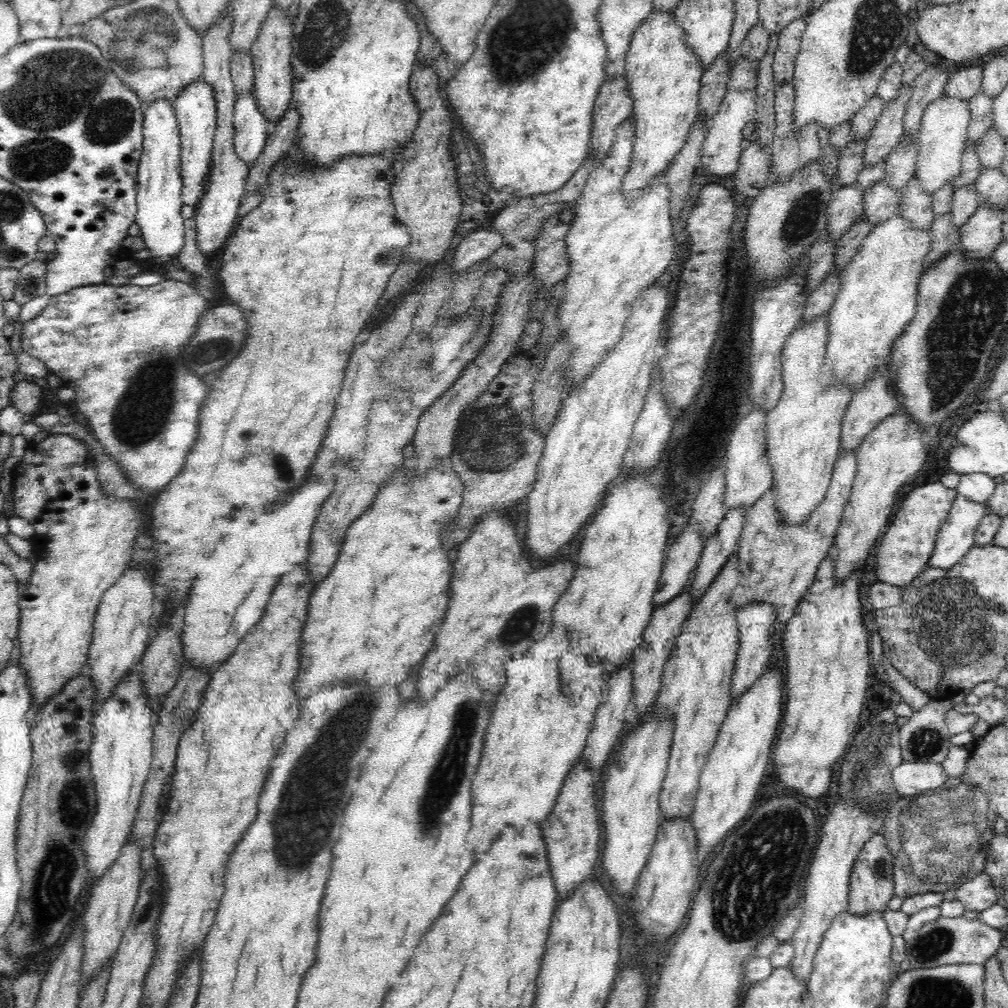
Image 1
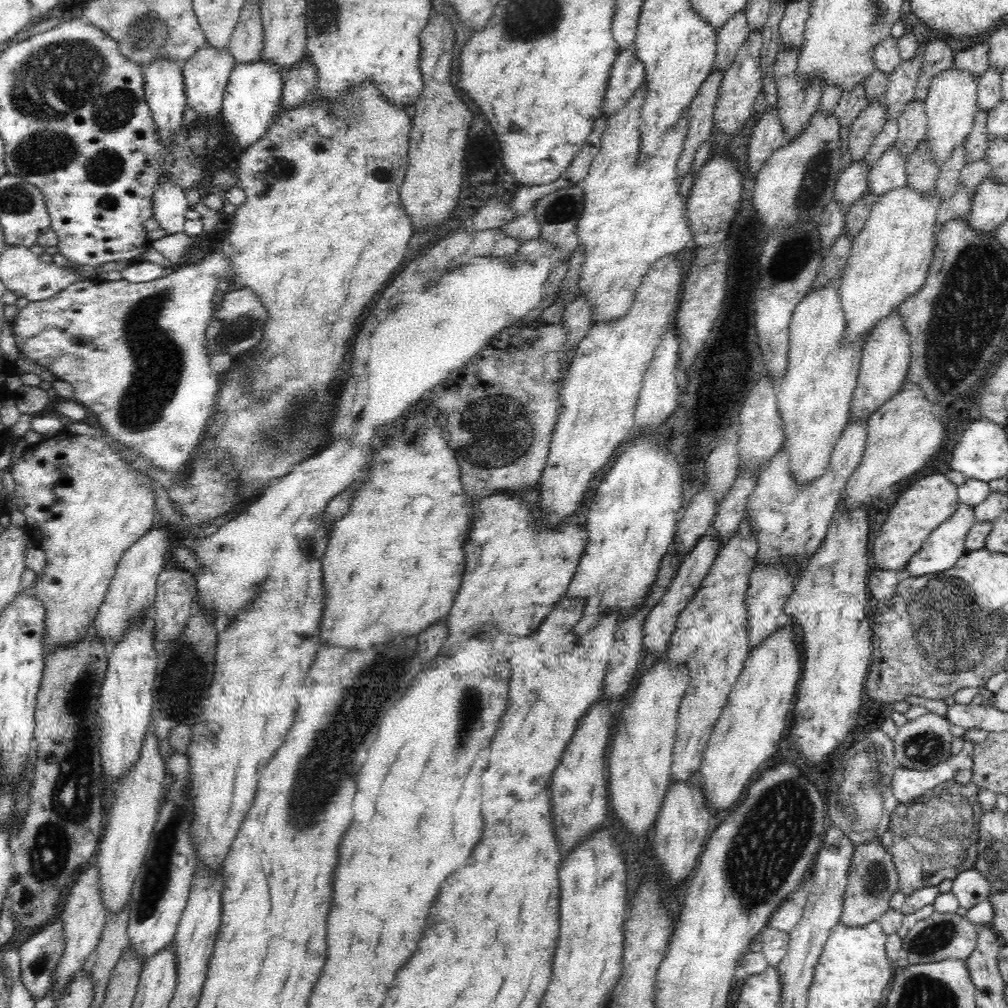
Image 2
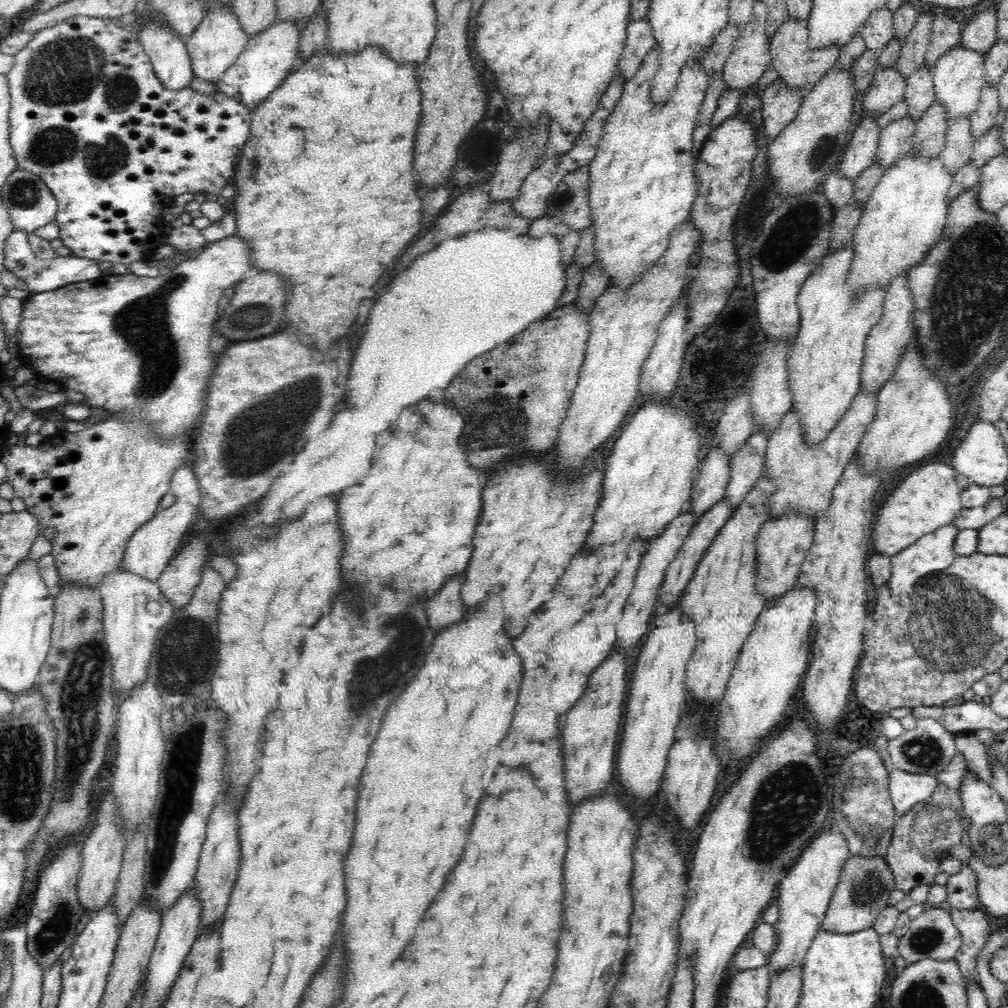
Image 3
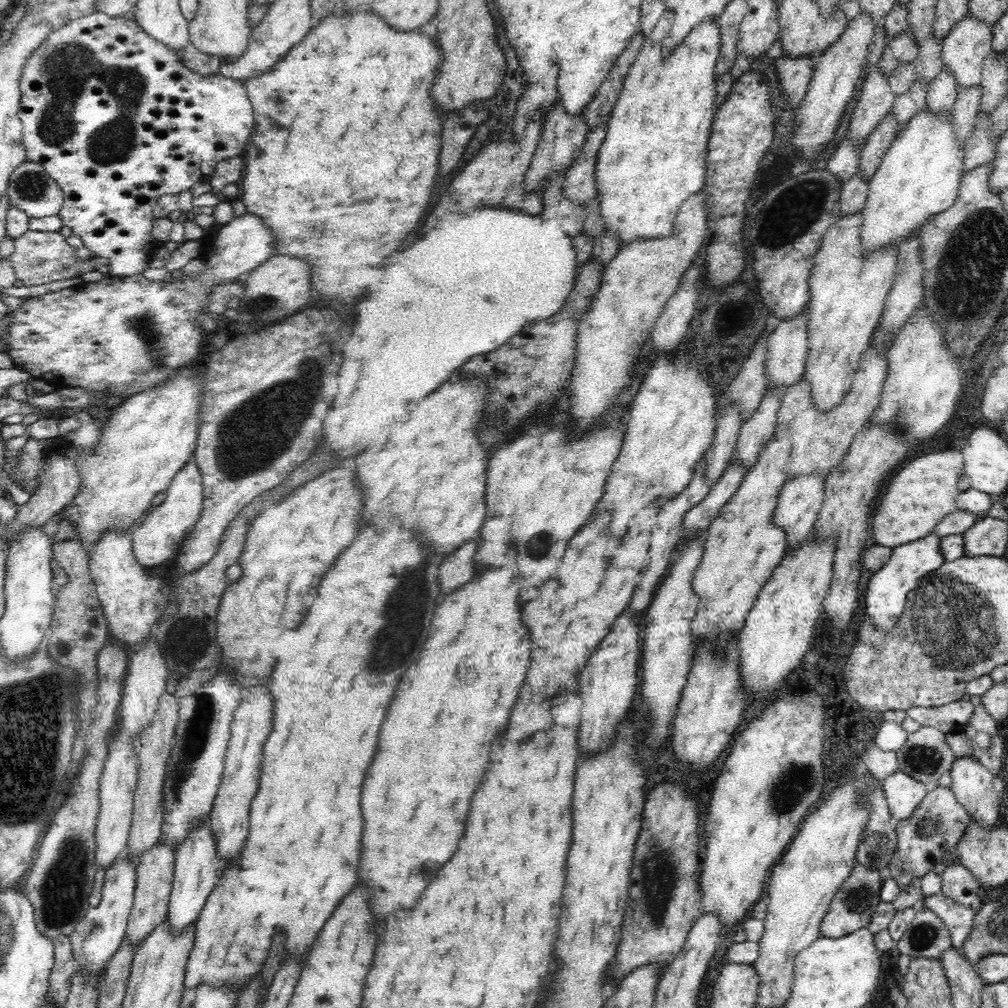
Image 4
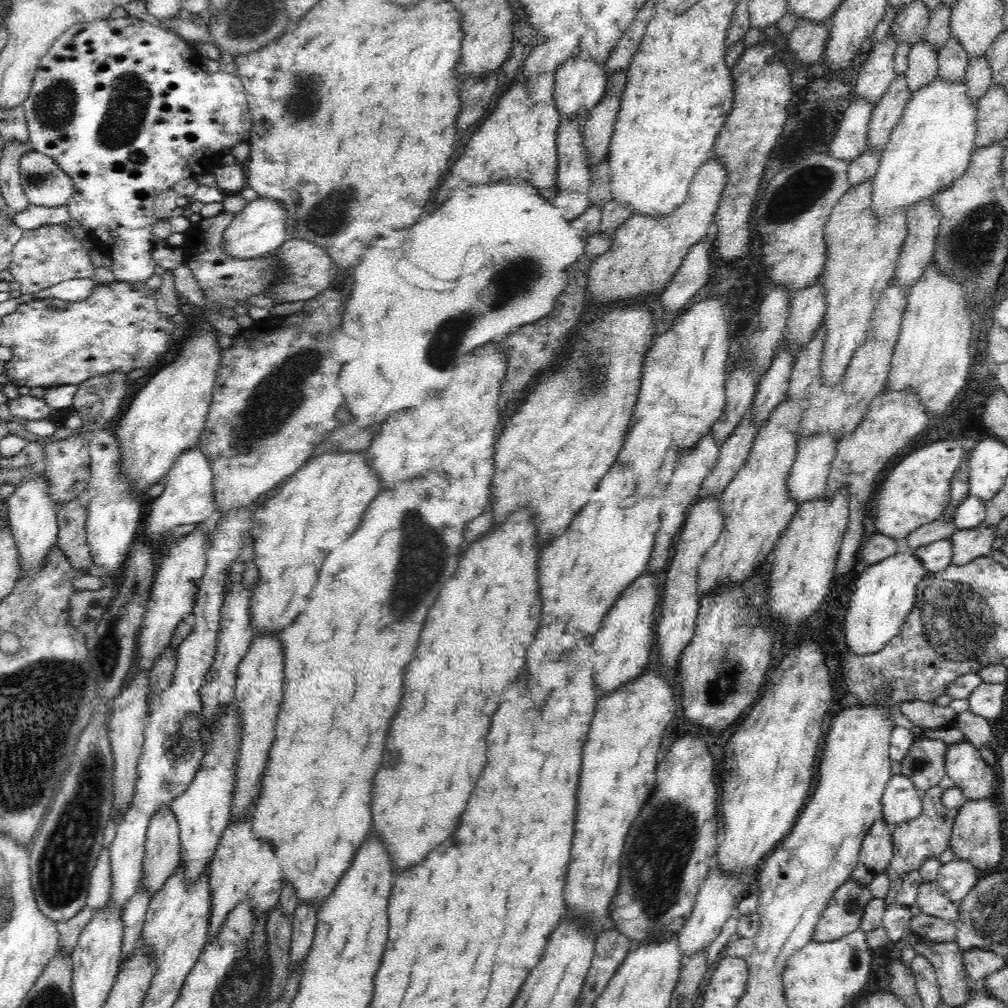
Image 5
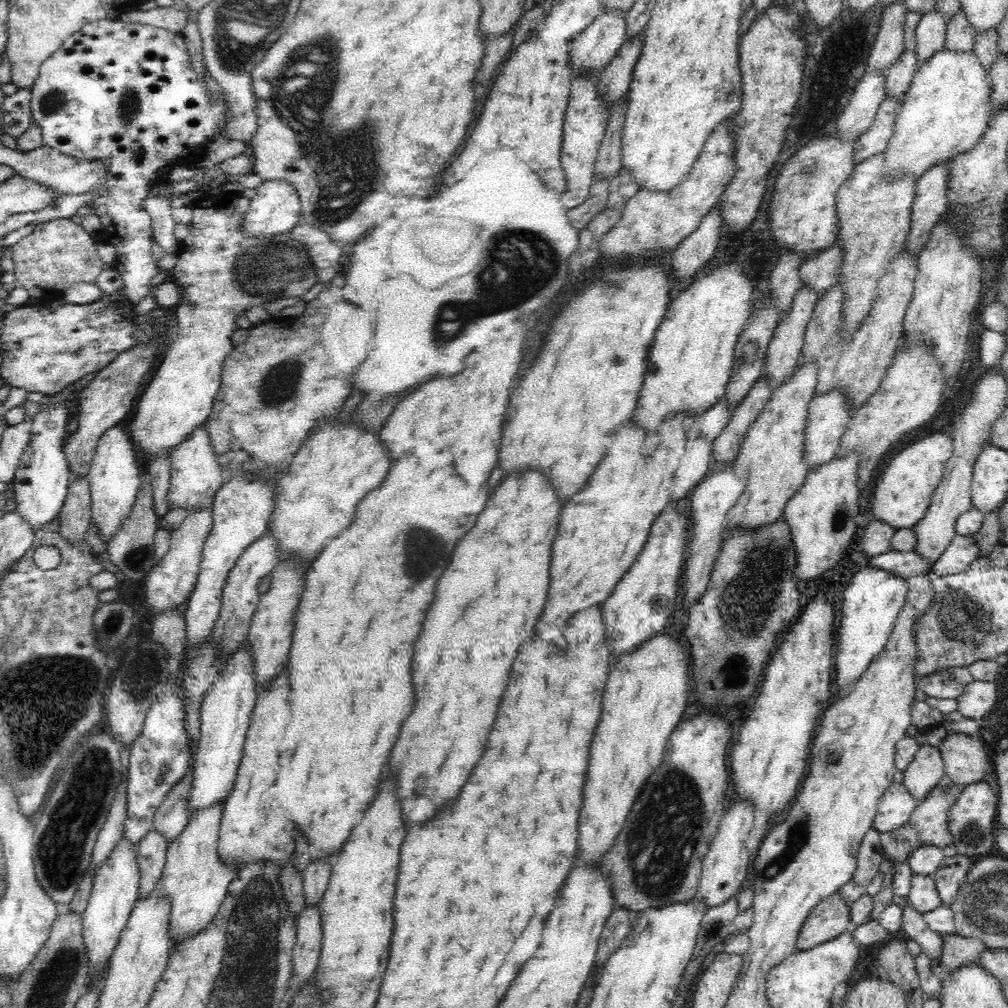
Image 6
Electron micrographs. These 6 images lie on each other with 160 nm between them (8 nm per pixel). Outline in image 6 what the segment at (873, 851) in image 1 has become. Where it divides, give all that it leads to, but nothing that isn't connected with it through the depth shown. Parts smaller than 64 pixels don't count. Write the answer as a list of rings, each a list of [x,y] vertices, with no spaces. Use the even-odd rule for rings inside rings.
[[[836,892],[812,908],[800,929],[795,949],[808,950],[831,941],[851,927],[851,907]]]

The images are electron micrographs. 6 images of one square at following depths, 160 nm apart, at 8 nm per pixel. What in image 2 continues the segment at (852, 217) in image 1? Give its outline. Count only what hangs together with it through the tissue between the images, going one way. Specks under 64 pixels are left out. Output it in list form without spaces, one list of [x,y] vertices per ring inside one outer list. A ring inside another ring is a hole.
[[[848,159],[847,166],[840,170],[833,199],[836,199],[842,208],[846,209],[846,212],[853,202],[869,192],[868,176],[870,172],[871,167],[866,160],[852,162]]]

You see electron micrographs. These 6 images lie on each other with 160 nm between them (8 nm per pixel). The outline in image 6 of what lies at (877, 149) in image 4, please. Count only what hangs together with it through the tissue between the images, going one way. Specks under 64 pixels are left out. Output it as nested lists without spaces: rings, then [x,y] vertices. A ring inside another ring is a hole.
[[[905,50],[887,70],[886,95],[904,97],[919,65],[916,51]]]

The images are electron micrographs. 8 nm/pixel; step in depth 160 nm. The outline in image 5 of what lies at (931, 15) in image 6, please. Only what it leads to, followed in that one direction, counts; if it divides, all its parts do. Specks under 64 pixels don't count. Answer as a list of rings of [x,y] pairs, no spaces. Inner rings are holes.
[[[924,36],[911,46],[908,69],[905,72],[910,96],[916,89],[936,78],[936,74],[938,74],[938,53],[932,43],[924,40]]]

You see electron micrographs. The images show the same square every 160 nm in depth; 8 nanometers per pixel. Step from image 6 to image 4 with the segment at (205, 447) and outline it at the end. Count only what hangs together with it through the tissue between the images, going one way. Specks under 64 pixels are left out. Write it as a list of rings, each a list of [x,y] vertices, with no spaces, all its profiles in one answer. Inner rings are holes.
[[[187,462],[174,475],[164,502],[149,511],[148,518],[132,534],[132,552],[140,566],[160,566],[164,560],[175,558],[188,532],[200,518],[204,500],[202,473],[195,462]]]

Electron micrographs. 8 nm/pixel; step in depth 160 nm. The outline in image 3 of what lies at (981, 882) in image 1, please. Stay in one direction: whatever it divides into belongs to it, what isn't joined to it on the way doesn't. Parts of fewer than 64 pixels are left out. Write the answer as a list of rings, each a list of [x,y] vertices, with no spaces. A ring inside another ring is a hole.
[[[970,867],[962,869],[949,876],[946,884],[947,901],[952,907],[960,910],[979,908],[977,893],[977,876]]]

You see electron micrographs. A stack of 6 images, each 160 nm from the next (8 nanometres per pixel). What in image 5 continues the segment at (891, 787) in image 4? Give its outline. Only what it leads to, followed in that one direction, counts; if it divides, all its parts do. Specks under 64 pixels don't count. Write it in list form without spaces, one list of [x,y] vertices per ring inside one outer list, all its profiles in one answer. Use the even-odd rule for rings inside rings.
[[[893,775],[881,800],[883,819],[891,825],[912,820],[922,812],[922,803],[923,797],[912,785],[910,778]]]

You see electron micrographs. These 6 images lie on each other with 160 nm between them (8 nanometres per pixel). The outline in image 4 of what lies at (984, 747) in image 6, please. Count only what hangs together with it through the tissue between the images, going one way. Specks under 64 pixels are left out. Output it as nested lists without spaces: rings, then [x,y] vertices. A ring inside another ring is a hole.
[[[970,755],[957,758],[949,770],[951,789],[957,801],[968,811],[971,821],[981,828],[995,828],[1004,822],[1000,814],[1002,798],[994,789],[994,774]]]

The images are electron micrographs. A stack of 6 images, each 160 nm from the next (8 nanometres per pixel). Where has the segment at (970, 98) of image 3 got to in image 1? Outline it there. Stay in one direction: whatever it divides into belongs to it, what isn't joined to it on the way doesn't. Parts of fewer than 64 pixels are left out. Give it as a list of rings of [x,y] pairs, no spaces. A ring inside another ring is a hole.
[[[939,96],[932,101],[923,112],[920,130],[916,136],[917,141],[917,180],[921,182],[921,189],[925,194],[932,196],[938,190],[950,185],[952,180],[960,174],[962,153],[966,146],[967,130],[970,122],[969,101]]]

